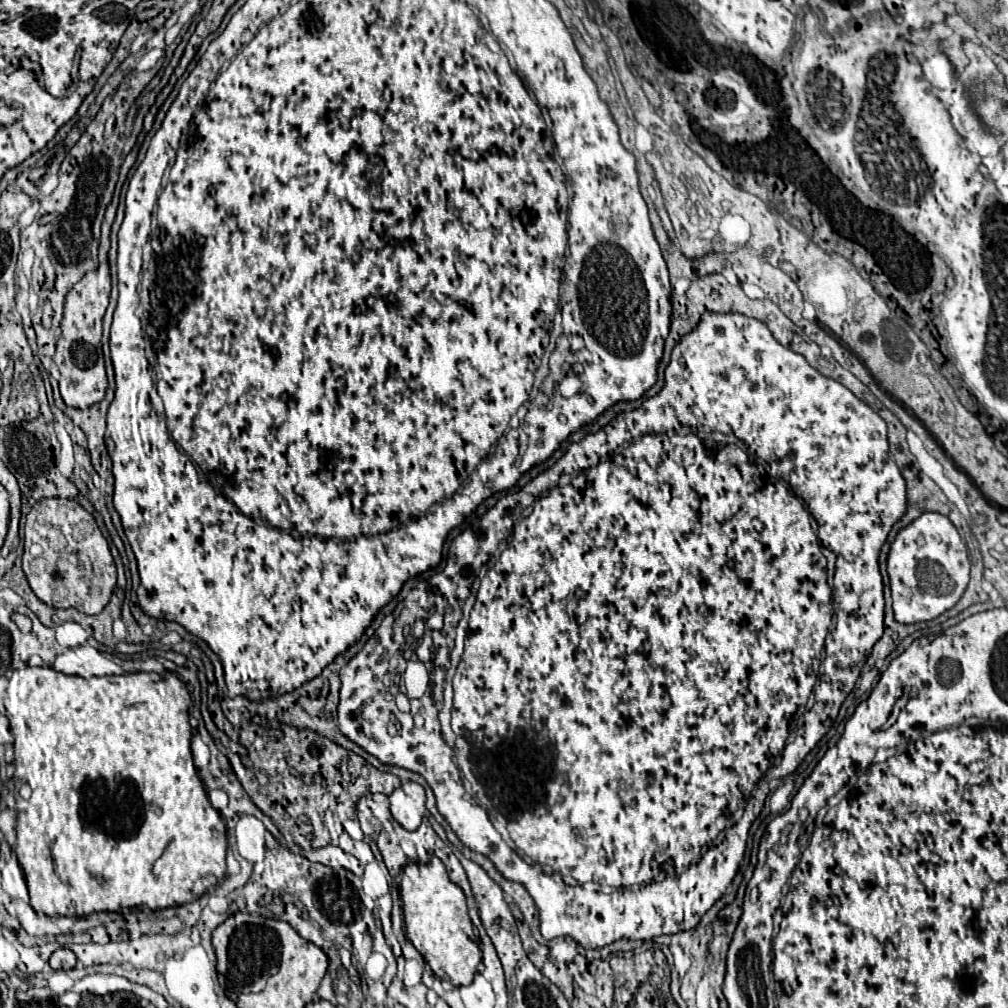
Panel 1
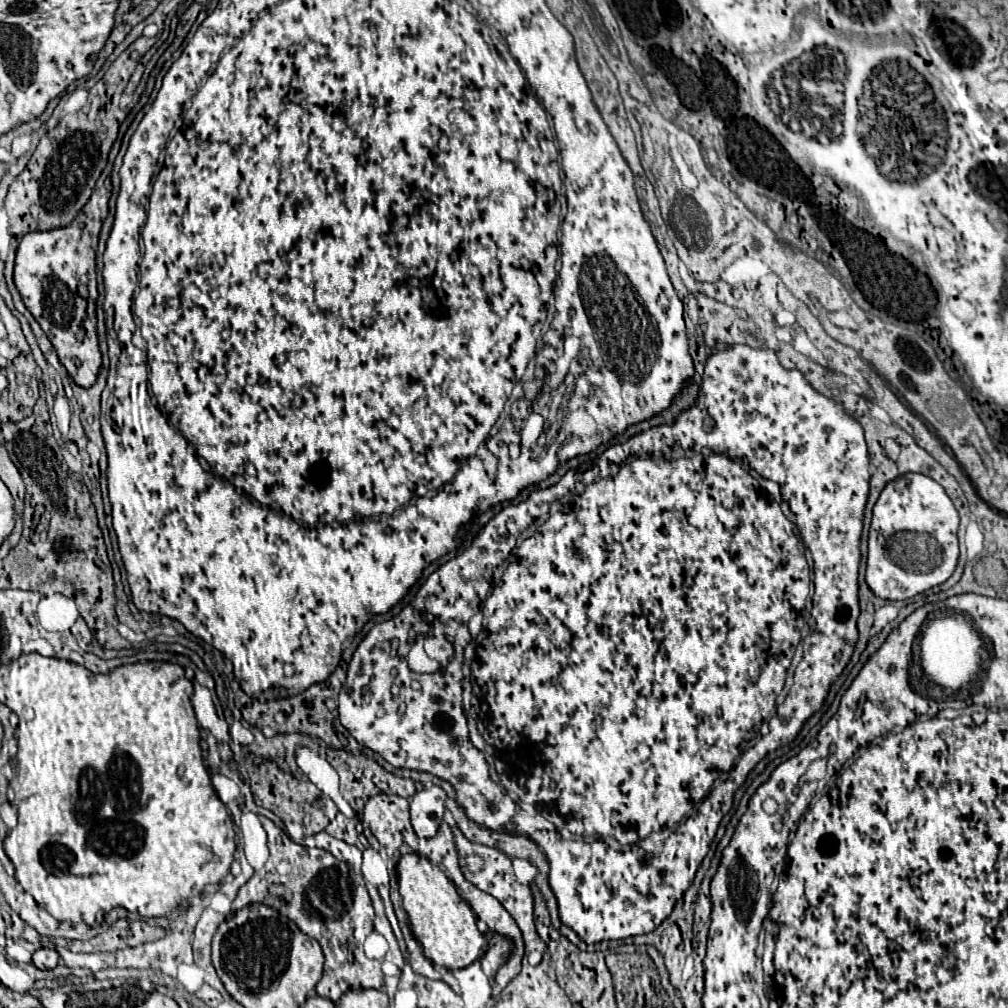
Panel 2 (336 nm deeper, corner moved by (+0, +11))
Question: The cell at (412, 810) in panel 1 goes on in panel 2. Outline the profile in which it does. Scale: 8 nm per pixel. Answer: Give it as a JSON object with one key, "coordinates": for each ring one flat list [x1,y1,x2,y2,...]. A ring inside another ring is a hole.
{"coordinates":[[439,786,425,788,411,798,411,824,419,838,433,838,443,822,447,794]]}

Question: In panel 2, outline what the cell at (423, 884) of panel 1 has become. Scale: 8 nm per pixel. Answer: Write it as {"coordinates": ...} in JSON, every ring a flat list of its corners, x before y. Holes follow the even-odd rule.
{"coordinates":[[407,852,399,858,397,872,399,892,403,898,403,908,411,922,411,932,415,940,423,946,425,956,433,964,445,966,449,970,465,968,479,960,485,954,487,940,477,930,471,906,463,902,455,884,445,876,445,872,441,872,425,856,419,856,415,852]]}

